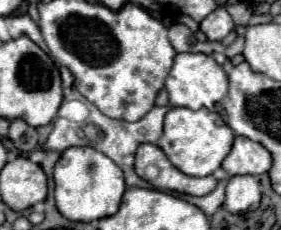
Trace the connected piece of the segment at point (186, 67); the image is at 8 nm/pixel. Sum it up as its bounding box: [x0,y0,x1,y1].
[165,54,229,110]

